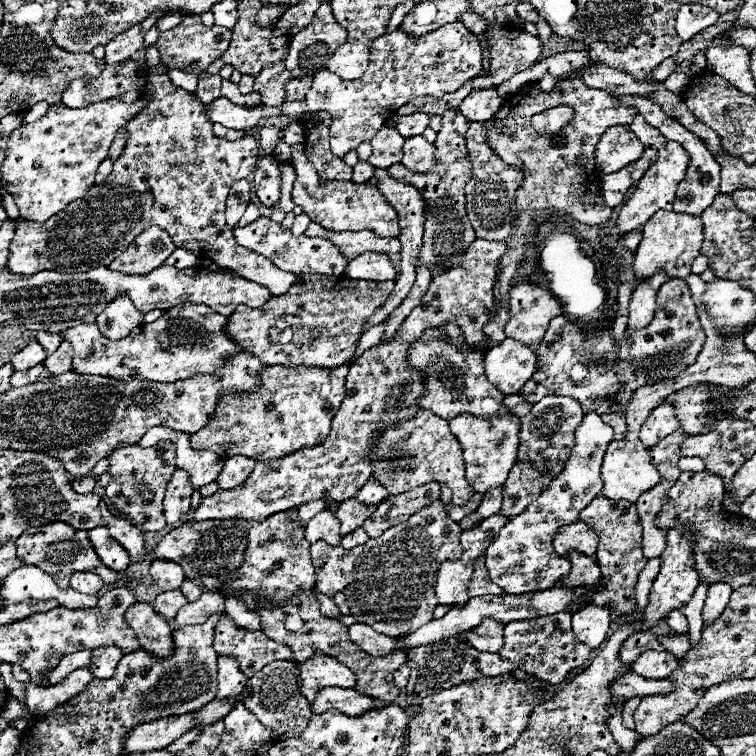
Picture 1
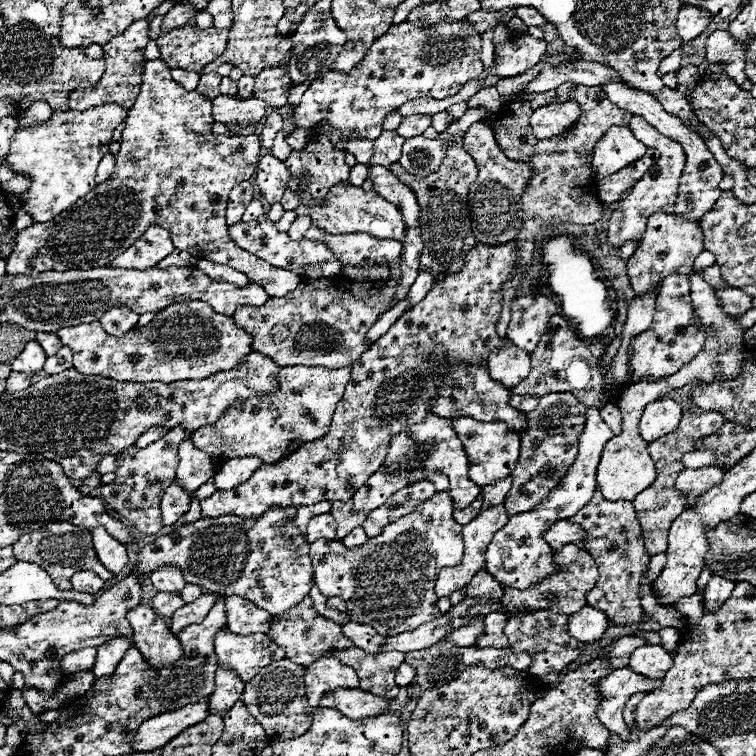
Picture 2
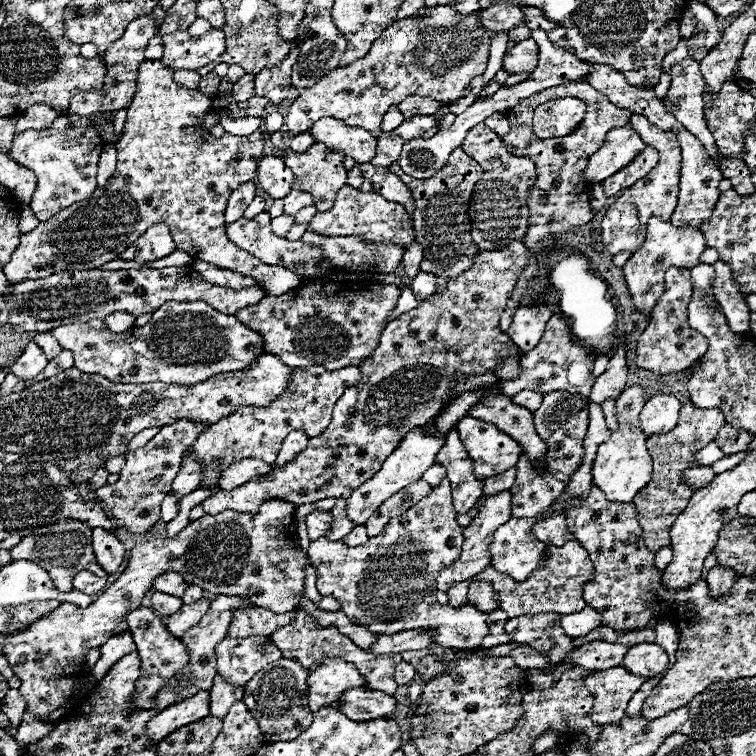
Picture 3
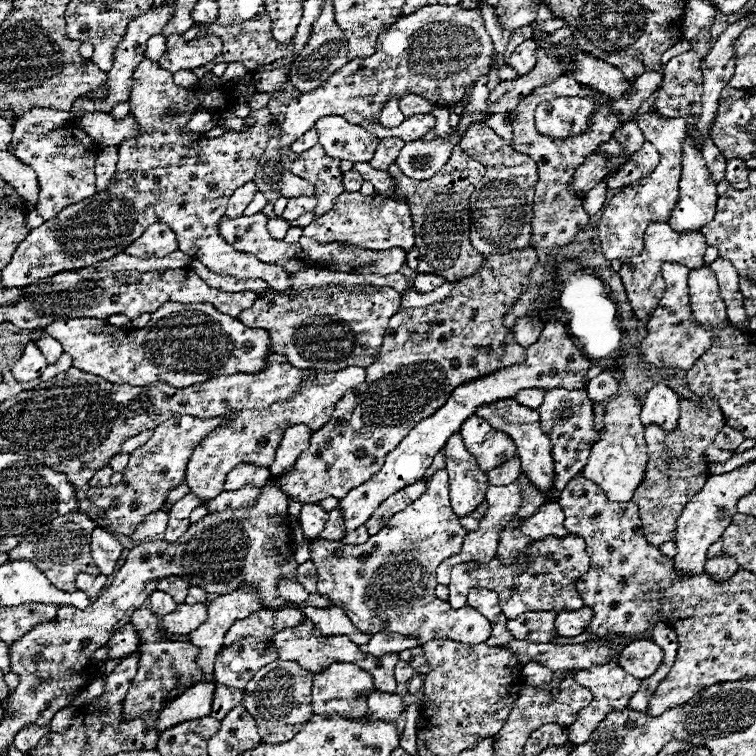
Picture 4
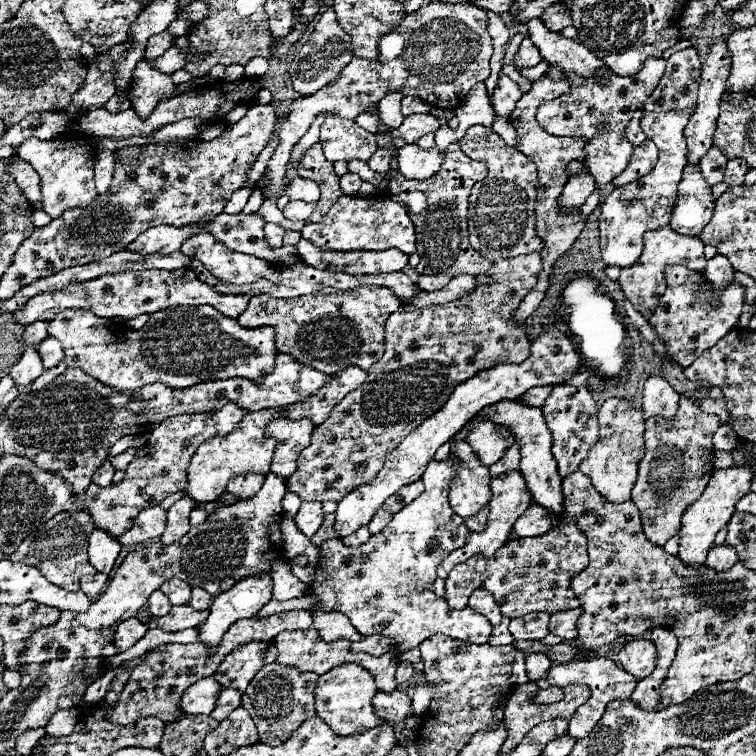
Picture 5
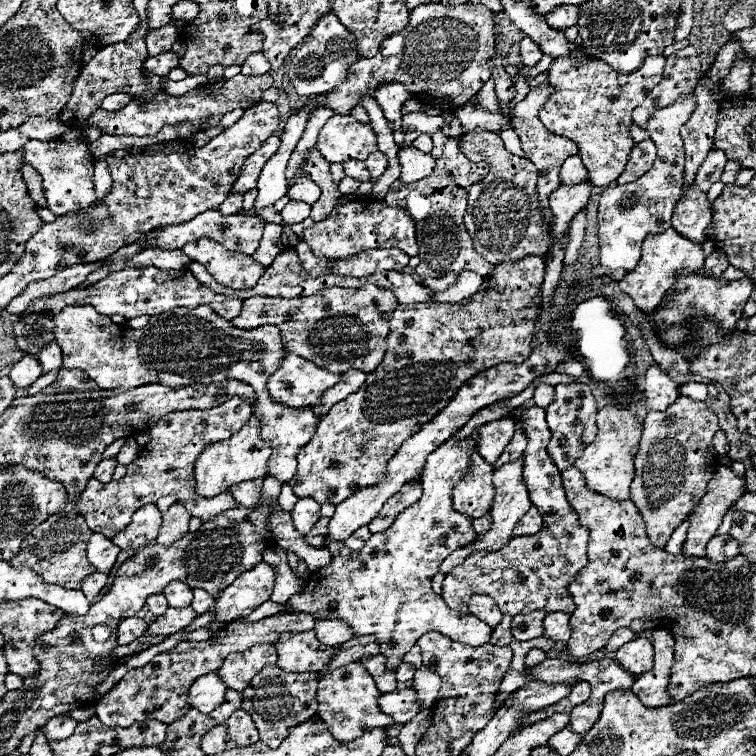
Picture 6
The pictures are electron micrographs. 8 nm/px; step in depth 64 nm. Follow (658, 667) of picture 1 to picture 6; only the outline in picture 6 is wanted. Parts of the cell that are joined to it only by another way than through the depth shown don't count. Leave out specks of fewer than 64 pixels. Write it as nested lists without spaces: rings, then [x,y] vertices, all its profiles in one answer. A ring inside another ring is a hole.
[[[636,638],[616,650],[616,662],[634,676],[646,674],[654,666],[654,648],[648,638]]]

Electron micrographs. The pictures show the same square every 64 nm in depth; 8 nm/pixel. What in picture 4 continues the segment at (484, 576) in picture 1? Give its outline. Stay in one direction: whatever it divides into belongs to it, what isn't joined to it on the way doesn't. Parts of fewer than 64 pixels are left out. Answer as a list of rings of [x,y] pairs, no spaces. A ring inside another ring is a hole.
[[[470,588],[468,592],[468,606],[476,608],[478,612],[482,612],[490,622],[494,622],[494,618],[502,612],[498,608],[498,596],[496,592],[490,592],[488,588]]]

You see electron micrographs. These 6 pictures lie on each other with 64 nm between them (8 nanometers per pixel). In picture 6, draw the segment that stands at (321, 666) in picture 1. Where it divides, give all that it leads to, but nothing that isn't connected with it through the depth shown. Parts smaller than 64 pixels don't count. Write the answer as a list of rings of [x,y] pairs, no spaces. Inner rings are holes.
[[[352,662],[318,678],[318,716],[328,724],[332,736],[340,742],[350,742],[372,728],[390,728],[394,722],[390,716],[380,712],[376,704],[378,694],[380,692],[366,668],[360,662]]]

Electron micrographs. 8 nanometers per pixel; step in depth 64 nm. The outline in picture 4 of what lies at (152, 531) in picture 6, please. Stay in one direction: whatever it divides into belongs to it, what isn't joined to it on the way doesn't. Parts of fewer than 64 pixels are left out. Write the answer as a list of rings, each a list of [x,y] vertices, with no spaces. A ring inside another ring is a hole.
[[[154,512],[154,514],[146,516],[144,524],[138,526],[138,530],[132,534],[132,538],[146,540],[146,538],[152,538],[156,534],[162,534],[166,530],[166,524],[168,524],[168,516],[164,512]]]

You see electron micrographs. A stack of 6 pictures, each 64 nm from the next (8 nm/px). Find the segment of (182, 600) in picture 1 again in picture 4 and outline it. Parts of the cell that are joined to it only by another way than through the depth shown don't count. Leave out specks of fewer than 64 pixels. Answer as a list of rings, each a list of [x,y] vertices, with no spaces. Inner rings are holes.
[[[152,592],[150,594],[150,610],[154,612],[154,614],[158,614],[158,616],[166,616],[166,614],[170,614],[170,612],[174,612],[174,608],[176,608],[178,604],[172,600],[172,596],[170,594],[166,594],[166,592]]]

